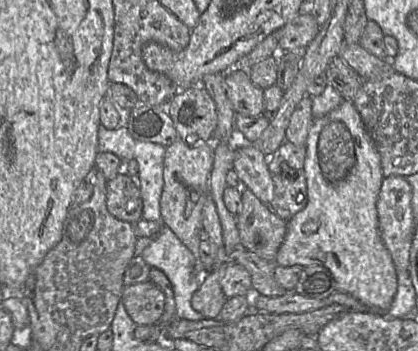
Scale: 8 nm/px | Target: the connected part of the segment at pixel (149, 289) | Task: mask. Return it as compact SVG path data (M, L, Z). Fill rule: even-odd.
M152 281L123 287L121 302L137 326L157 323L163 314L165 295Z

